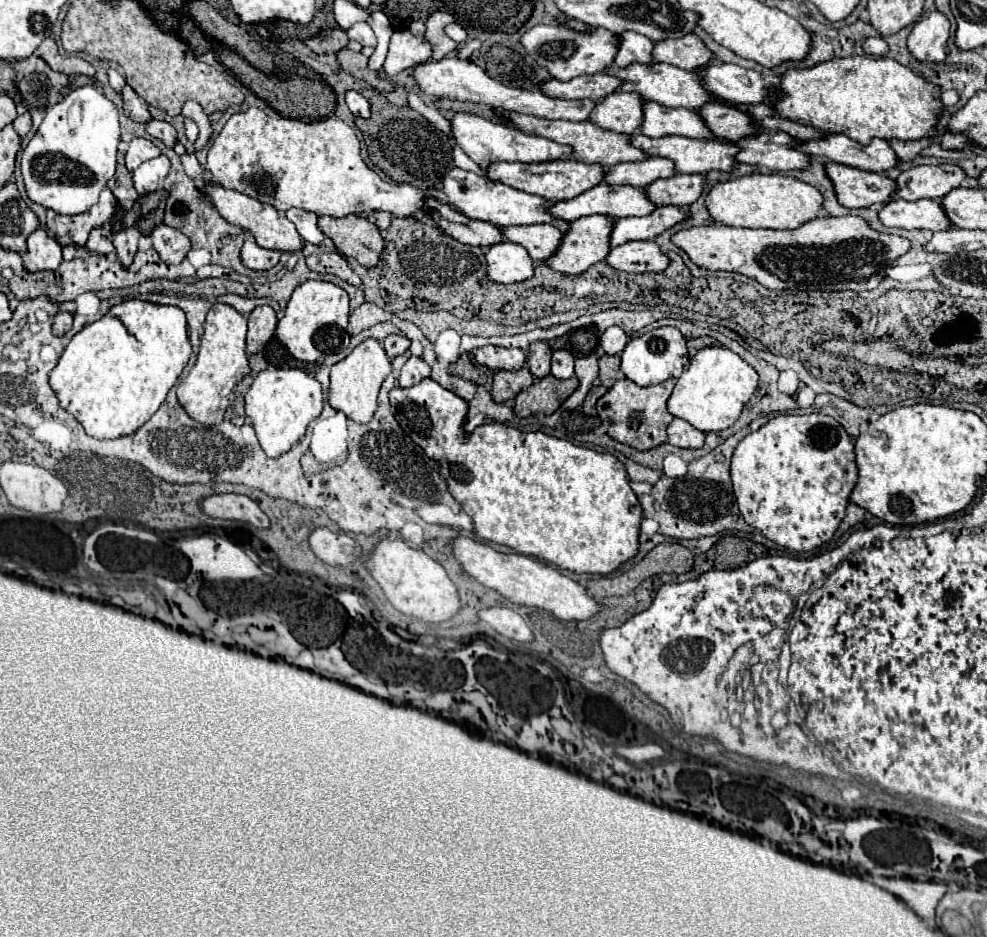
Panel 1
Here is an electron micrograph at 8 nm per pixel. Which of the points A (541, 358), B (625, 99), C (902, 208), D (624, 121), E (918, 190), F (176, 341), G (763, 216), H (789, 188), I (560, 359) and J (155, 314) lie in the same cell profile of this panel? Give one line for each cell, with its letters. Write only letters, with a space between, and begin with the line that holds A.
A
B D
C
E
F J
G H
I

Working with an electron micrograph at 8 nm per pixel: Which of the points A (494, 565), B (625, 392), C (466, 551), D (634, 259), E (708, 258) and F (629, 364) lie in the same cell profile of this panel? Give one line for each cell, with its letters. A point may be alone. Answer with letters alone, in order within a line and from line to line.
A C
B
D
E
F

